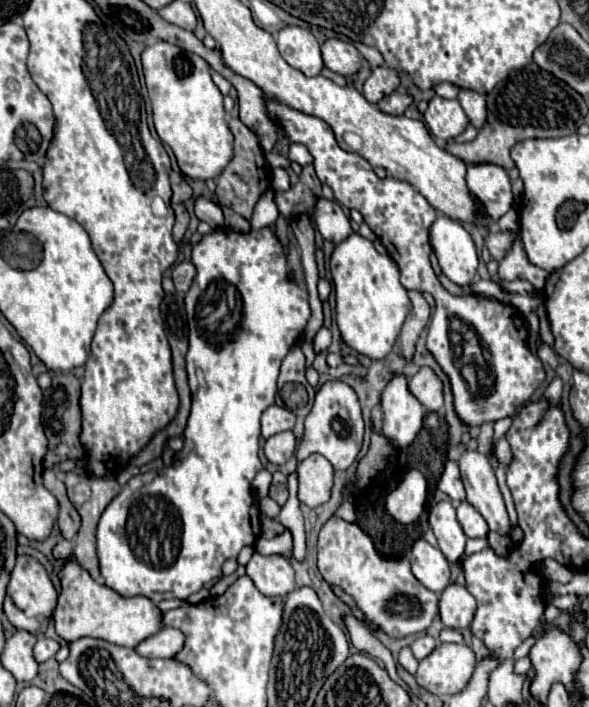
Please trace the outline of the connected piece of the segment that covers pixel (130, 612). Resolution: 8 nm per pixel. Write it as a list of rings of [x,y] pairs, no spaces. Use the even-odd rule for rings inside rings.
[[[67,561],[61,571],[61,593],[53,615],[57,635],[67,643],[81,637],[97,637],[121,647],[137,647],[163,627],[163,611],[147,597],[121,597],[91,579],[77,561]]]

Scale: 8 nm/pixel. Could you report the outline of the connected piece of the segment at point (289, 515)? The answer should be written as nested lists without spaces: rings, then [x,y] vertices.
[[[289,475],[289,499],[279,513],[279,523],[283,523],[283,527],[291,531],[293,555],[295,555],[295,559],[303,561],[303,557],[305,557],[305,529],[303,529],[303,515],[299,509],[299,499],[297,499],[295,475]]]

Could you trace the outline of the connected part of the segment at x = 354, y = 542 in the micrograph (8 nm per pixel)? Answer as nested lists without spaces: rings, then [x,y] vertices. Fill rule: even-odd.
[[[331,517],[319,533],[319,573],[327,583],[343,587],[353,595],[365,617],[377,623],[389,637],[401,639],[423,633],[437,615],[439,595],[415,579],[409,559],[383,559],[365,531],[339,517]]]

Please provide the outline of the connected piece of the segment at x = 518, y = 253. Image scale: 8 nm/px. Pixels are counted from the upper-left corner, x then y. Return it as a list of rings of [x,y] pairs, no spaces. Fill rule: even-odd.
[[[515,237],[511,249],[507,251],[507,255],[499,261],[499,277],[505,281],[513,281],[513,279],[523,279],[529,281],[533,287],[543,289],[545,279],[547,279],[547,271],[541,271],[539,267],[535,267],[533,263],[529,263],[521,239]]]

